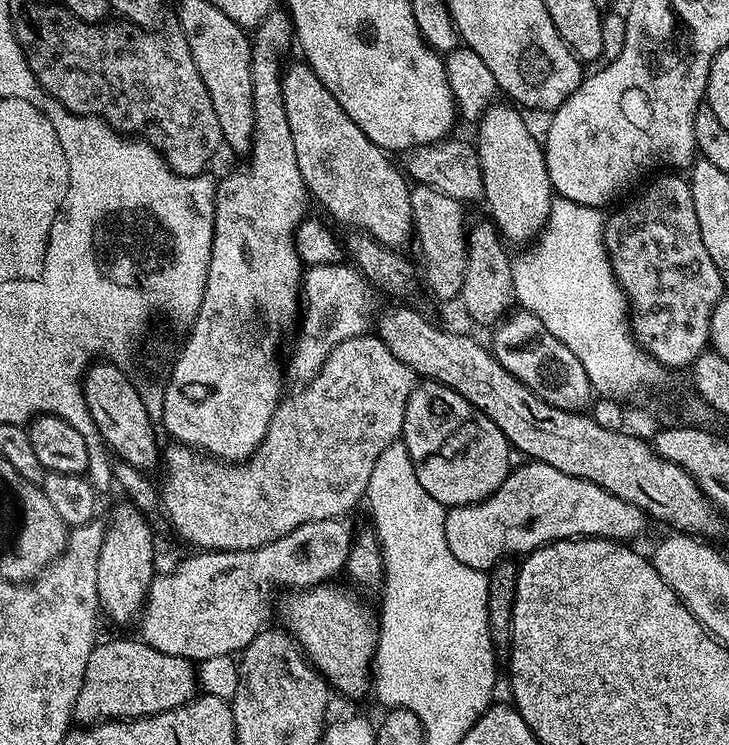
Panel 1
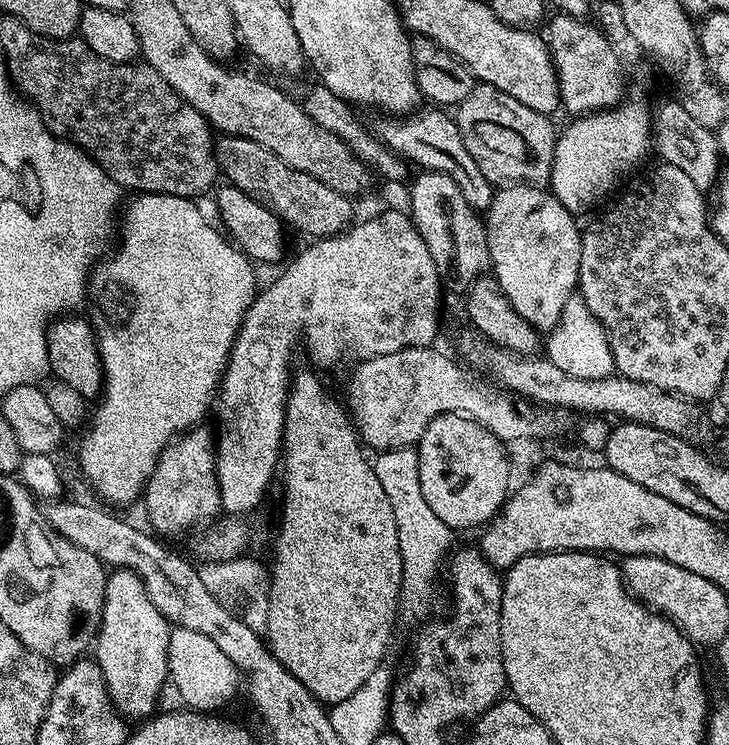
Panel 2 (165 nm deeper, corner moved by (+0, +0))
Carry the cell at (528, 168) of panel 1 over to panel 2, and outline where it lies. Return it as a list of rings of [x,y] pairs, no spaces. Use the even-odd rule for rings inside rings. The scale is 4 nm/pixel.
[[[509,182],[495,189],[492,205],[486,209],[484,229],[490,250],[491,275],[496,277],[500,289],[506,294],[510,306],[537,333],[548,334],[560,320],[566,302],[580,282],[580,233],[577,217],[558,202],[551,191],[527,182]]]

